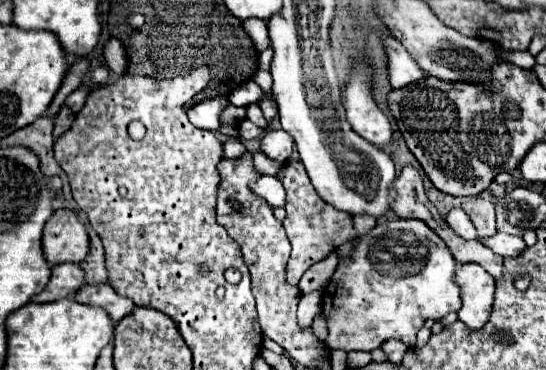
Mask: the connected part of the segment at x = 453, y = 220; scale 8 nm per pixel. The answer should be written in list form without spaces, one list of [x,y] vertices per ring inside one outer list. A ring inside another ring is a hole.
[[[452,208],[452,210],[446,214],[446,224],[448,224],[458,236],[462,236],[464,240],[474,240],[474,238],[478,238],[478,236],[476,236],[476,228],[472,226],[468,214],[464,214],[462,208]]]

